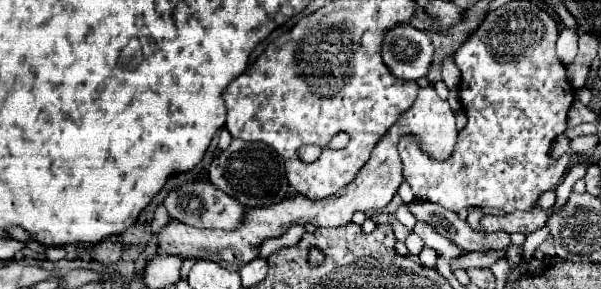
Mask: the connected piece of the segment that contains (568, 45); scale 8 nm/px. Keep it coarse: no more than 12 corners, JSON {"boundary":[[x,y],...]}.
{"boundary":[[564,27],[556,55],[564,65],[578,53],[578,31]]}

